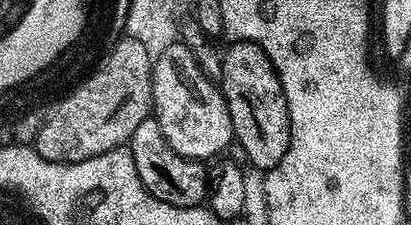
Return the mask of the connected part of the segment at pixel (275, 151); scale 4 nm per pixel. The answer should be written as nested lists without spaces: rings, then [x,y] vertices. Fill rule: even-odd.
[[[233,41],[230,46],[229,50],[226,51],[225,49],[224,52],[221,53],[222,73],[219,80],[219,88],[225,97],[225,102],[229,108],[236,144],[241,145],[243,147],[243,151],[247,151],[247,155],[249,156],[249,165],[252,166],[252,168],[260,171],[272,171],[283,159],[283,155],[286,151],[289,150],[289,104],[285,98],[285,92],[281,86],[281,80],[279,79],[279,75],[275,71],[275,67],[271,63],[269,56],[267,56],[254,41]]]

